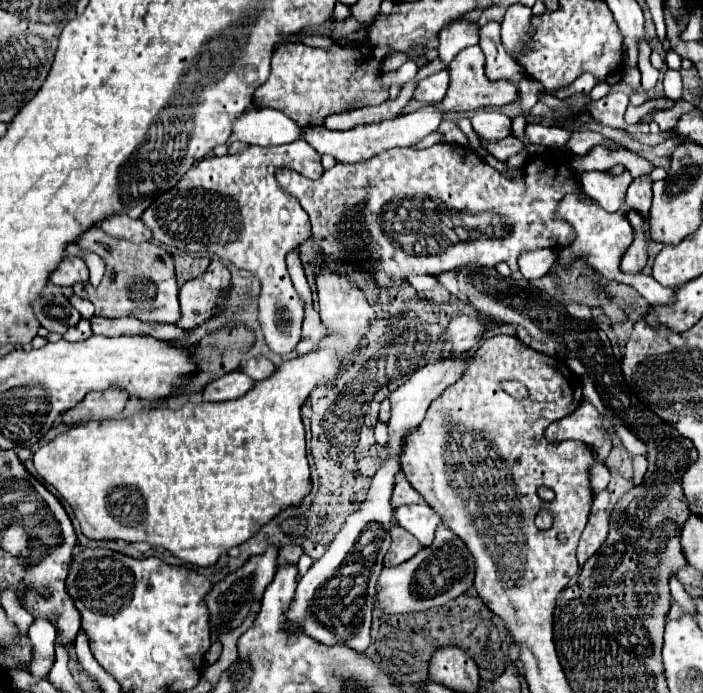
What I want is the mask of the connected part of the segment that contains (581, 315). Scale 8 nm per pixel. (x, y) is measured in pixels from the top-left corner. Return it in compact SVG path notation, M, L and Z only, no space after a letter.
M570 303L568 305L568 313L576 319L590 319L592 313L590 313L590 307L588 305L582 305L582 303Z

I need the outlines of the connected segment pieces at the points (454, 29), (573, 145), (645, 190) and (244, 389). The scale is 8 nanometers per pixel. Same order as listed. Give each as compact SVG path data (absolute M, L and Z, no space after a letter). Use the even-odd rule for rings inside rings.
M460 17L460 21L448 23L440 31L440 45L438 45L440 59L444 63L450 63L458 51L476 43L478 43L478 23Z
M574 129L566 147L574 153L574 155L586 155L594 145L600 145L604 141L602 133L594 133L588 129Z
M650 175L636 177L628 187L626 205L640 211L642 217L648 217L650 201L652 201L652 177Z
M242 371L222 375L204 389L204 401L230 401L246 395L254 387L254 379Z

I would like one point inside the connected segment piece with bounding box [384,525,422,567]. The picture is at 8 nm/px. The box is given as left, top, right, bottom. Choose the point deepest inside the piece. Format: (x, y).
(404, 546)

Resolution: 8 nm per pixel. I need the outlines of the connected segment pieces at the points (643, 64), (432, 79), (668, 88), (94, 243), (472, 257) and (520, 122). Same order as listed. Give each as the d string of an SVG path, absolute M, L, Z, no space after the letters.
M644 39L638 43L638 49L640 49L638 69L642 73L642 87L644 87L644 91L652 91L654 85L656 85L656 81L658 81L658 71L650 65L650 53L652 53L652 49L650 49L650 45Z
M440 71L436 75L430 75L426 79L422 79L414 91L414 97L416 101L420 103L440 103L446 95L446 89L448 89L448 71Z
M668 69L664 75L664 93L668 99L678 101L682 95L682 81L680 81L680 71Z
M98 225L82 233L76 239L76 245L80 245L84 251L100 255L106 263L106 273L98 287L92 287L90 283L76 283L72 287L78 297L84 297L94 303L96 315L108 319L136 317L142 321L156 321L156 323L176 323L180 319L174 261L164 247L158 247L150 241L136 245L124 239L116 239L106 235Z
M436 143L428 149L388 149L376 157L355 164L337 163L316 181L302 177L286 167L278 168L276 179L280 187L298 197L300 205L310 215L312 237L320 253L340 263L364 267L376 277L376 265L380 273L388 273L388 279L402 285L404 275L422 273L436 275L444 271L460 269L472 261L484 267L494 267L504 261L514 271L516 259L522 251L532 249L560 249L572 243L572 227L562 217L556 217L556 205L564 193L582 193L572 173L572 153L558 147L546 147L544 153L528 157L518 177L506 173L498 175L498 169L490 167L470 147L452 143Z
M516 117L514 119L514 125L512 125L512 135L518 139L518 141L522 141L524 145L530 145L530 139L526 137L526 121L524 121L524 117Z

